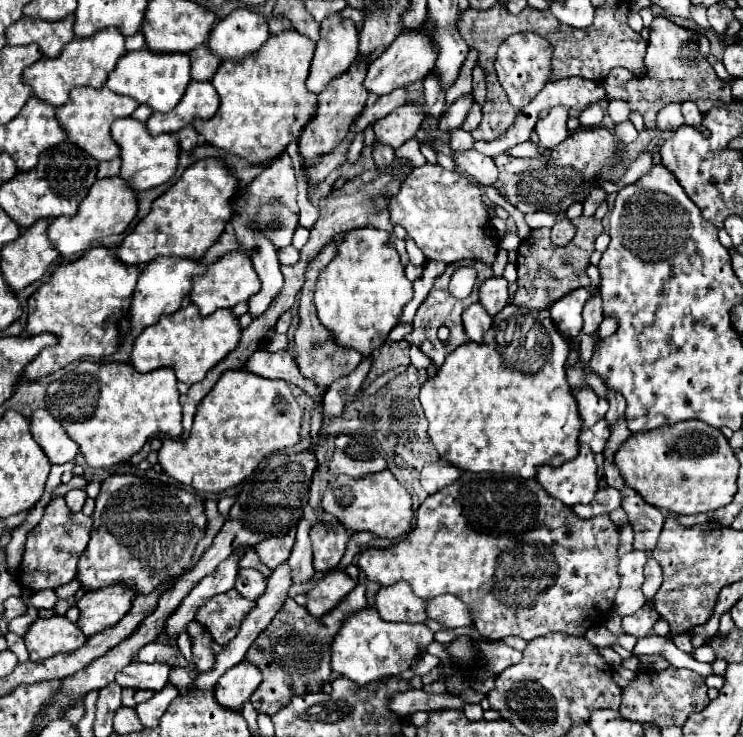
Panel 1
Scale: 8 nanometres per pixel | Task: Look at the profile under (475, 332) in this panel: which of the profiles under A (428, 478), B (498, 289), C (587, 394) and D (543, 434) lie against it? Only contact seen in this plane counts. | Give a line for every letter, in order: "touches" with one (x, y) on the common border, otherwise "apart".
A: apart
B: touches (484, 309)
C: apart
D: touches (483, 335)

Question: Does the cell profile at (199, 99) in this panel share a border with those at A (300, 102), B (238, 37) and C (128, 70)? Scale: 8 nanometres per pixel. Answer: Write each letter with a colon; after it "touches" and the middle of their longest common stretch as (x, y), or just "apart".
A: touches (217, 107)
B: apart
C: touches (176, 104)

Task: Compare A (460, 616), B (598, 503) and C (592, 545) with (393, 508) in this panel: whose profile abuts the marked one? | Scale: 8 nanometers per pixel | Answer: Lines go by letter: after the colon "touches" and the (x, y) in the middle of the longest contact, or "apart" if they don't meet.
A: apart
B: apart
C: touches (403, 535)

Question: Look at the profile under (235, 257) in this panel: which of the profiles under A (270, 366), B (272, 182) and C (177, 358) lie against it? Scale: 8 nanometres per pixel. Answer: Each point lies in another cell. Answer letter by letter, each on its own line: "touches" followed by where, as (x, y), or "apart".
A: apart
B: touches (254, 271)
C: touches (206, 314)

